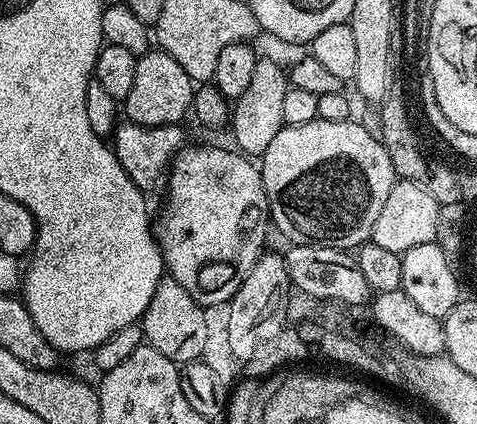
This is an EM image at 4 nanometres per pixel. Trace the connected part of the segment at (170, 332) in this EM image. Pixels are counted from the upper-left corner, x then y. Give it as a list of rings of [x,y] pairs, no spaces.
[[[164,276],[157,284],[157,292],[153,292],[153,300],[149,300],[149,308],[145,308],[141,319],[146,345],[176,364],[202,359],[207,337],[211,334],[207,327],[207,314],[208,311],[199,306],[197,300],[193,300],[193,296],[189,296],[189,292],[177,284],[177,280]]]

